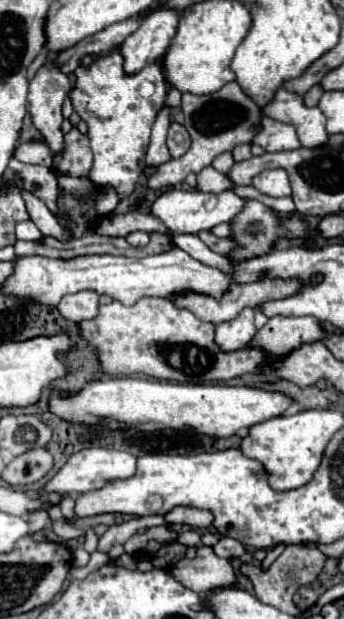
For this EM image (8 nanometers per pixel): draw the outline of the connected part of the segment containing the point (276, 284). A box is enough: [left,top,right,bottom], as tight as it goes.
[173,275,323,325]

